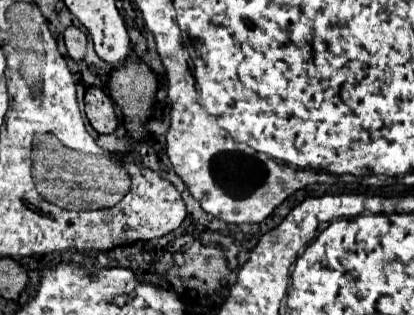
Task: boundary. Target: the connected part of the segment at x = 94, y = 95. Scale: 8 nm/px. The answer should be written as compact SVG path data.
M88 88L86 92L86 116L98 134L112 134L118 126L118 118L112 100L100 88Z

